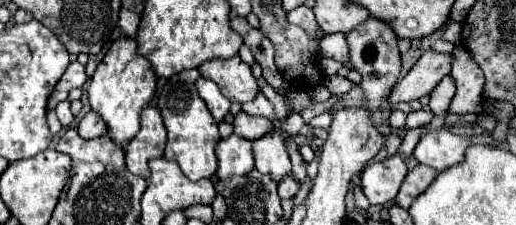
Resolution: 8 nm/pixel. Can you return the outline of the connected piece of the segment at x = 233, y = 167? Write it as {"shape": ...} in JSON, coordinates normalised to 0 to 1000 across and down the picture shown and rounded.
{"shape":[[[457,591],[422,636],[419,698],[422,698],[419,778],[426,804],[438,804],[446,787],[473,787],[492,751],[488,636],[473,609],[461,609]]]}

